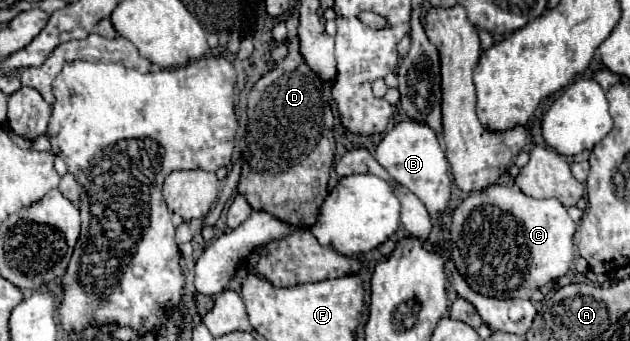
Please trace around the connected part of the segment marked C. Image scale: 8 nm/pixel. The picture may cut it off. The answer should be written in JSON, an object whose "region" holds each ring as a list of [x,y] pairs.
{"region":[[[494,184],[480,192],[472,192],[454,210],[452,226],[450,226],[452,260],[458,272],[468,282],[468,286],[484,296],[530,298],[534,290],[546,286],[548,282],[568,272],[574,256],[574,232],[576,232],[574,220],[568,216],[566,208],[556,198],[536,200],[532,196],[526,196],[518,188]]]}

